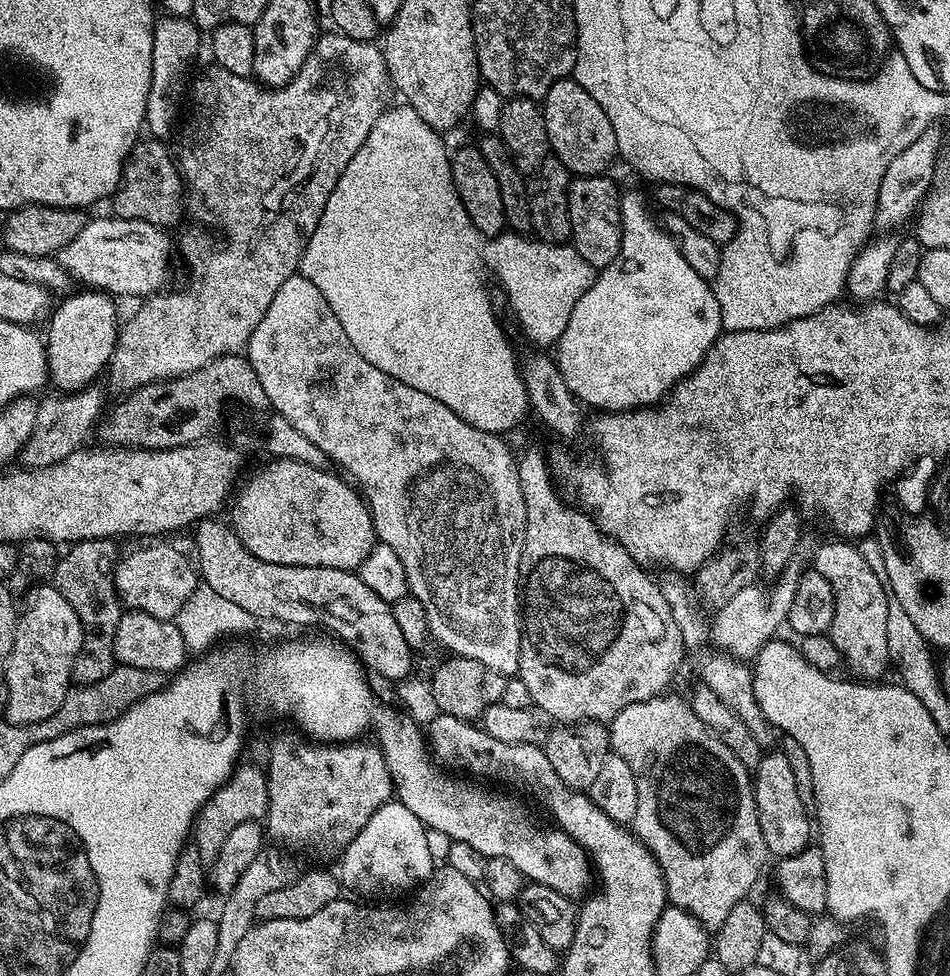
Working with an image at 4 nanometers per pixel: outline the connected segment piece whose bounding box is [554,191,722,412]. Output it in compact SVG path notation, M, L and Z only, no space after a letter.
M625 191L621 195L622 246L618 250L618 258L614 262L610 262L610 266L599 269L592 288L586 290L586 294L582 294L582 298L578 298L578 306L574 306L570 318L566 322L566 330L562 330L560 339L554 345L556 366L560 369L562 378L566 378L566 386L570 386L570 390L576 395L581 405L587 406L589 409L591 409L590 407L596 408L595 410L600 412L630 412L633 408L650 408L659 404L676 387L679 380L690 375L704 361L704 356L710 350L710 346L714 346L714 342L722 334L720 307L713 285L709 281L703 280L698 274L698 270L694 270L694 266L690 266L690 262L686 262L686 258L682 258L682 250L678 250L674 238L670 238L670 234L666 234L663 223L658 219L658 216L655 216L657 213L653 211L650 204L649 208L640 192Z

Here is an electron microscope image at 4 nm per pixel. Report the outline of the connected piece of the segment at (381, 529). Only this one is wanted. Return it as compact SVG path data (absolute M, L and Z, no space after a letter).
M299 274L286 278L286 282L278 286L274 302L270 302L266 314L262 314L262 322L258 322L258 326L254 326L254 334L250 334L246 355L254 374L258 374L258 382L262 382L262 390L266 390L271 411L286 418L290 425L314 442L323 453L328 454L331 463L353 485L358 486L358 491L372 515L377 541L390 546L390 550L398 554L402 570L406 570L410 595L418 598L422 606L426 606L432 640L444 648L449 648L449 653L482 662L484 669L489 672L497 672L509 678L515 677L520 670L520 559L526 534L526 502L522 486L518 482L518 460L515 455L512 457L512 452L504 441L507 439L495 432L478 430L470 426L470 422L462 422L462 418L458 418L458 414L454 414L450 406L442 406L438 398L430 398L430 394L422 394L422 390L414 390L414 386L406 386L406 382L398 382L390 378L390 374L382 374L378 366L370 366L370 362L362 358L358 350L354 350L350 338L346 338L342 322L334 318L334 310L330 310L330 302L322 298L318 286L314 286L310 278Z

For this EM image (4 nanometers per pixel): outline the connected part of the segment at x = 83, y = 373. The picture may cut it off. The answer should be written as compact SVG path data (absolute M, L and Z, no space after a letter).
M99 290L73 291L65 295L64 300L51 309L46 335L48 350L48 378L51 387L61 393L79 392L93 383L96 375L107 369L118 335L118 320L116 324L116 304L109 293Z

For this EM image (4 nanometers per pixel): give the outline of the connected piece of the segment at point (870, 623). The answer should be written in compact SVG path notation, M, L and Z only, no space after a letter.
M832 538L816 552L811 567L834 590L834 618L830 635L834 646L840 651L841 661L853 672L853 677L864 682L876 682L884 671L889 671L886 624L890 613L890 592L885 581L879 580L870 570L869 563L862 558L857 545Z

